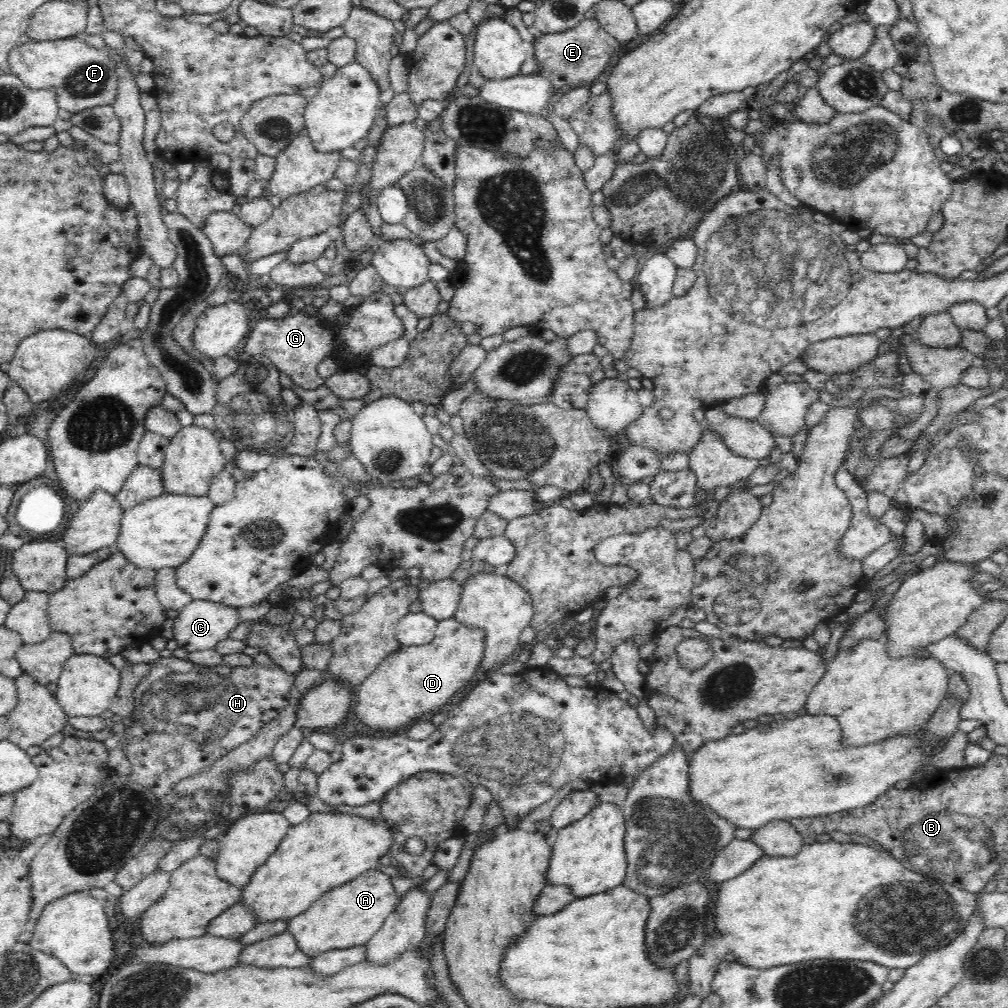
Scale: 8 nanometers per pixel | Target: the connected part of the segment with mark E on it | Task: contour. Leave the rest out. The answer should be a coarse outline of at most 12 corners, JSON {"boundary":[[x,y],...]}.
{"boundary":[[594,17],[530,51],[554,90],[594,84],[618,41]]}

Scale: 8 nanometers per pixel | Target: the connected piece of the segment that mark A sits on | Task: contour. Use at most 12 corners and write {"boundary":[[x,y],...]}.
{"boundary":[[372,869],[325,892],[287,932],[312,958],[365,945],[399,904]]}

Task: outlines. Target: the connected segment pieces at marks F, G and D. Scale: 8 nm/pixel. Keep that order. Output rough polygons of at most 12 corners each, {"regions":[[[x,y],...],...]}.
{"regions":[[[82,38],[20,43],[11,72],[72,115],[115,102],[116,61]],[[304,314],[260,320],[240,350],[266,356],[307,390],[339,352],[334,333]],[[453,618],[355,690],[356,718],[394,733],[479,678],[485,634]]]}

